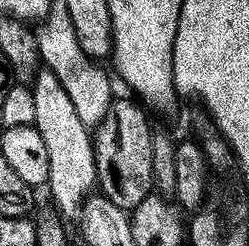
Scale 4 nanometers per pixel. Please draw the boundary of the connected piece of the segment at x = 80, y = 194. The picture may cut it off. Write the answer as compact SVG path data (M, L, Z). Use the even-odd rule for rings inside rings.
M39 70L30 85L33 94L33 110L35 111L34 127L45 138L45 150L49 150L49 189L55 195L54 203L82 205L85 197L96 187L95 178L95 145L93 136L77 115L69 94L65 94L65 86L57 82L57 74Z

